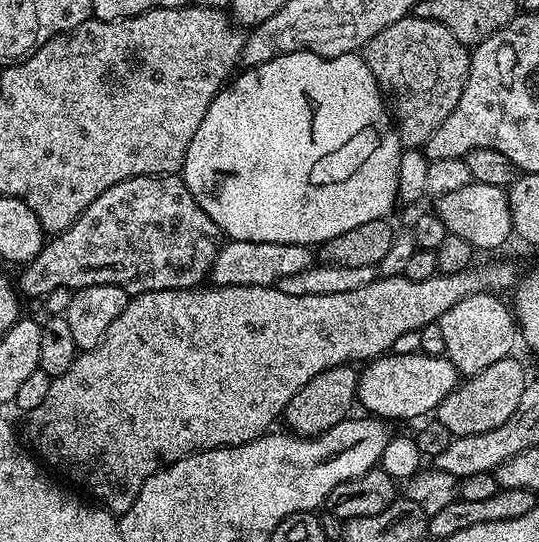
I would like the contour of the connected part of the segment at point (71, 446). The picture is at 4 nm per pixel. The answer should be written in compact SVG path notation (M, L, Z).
M490 260L487 264L475 262L469 268L460 270L456 274L439 274L432 278L413 280L407 276L379 275L366 286L348 293L328 294L327 296L304 296L284 294L276 286L199 286L196 288L173 288L172 290L156 290L155 292L139 292L130 296L128 306L108 326L108 334L96 346L96 350L79 352L78 357L64 370L64 374L53 377L48 386L48 398L36 406L26 417L26 436L30 439L29 447L39 457L43 456L54 468L59 468L66 476L71 476L76 483L88 491L94 492L93 499L101 502L109 511L115 514L126 512L136 502L140 494L140 486L152 478L161 468L168 464L175 464L180 458L190 455L191 452L201 452L204 448L234 448L237 444L247 444L253 440L267 435L271 431L270 423L281 417L286 411L288 402L292 402L292 394L300 390L307 382L312 382L316 374L328 370L337 364L351 362L369 362L376 356L385 356L393 349L396 338L408 334L408 330L418 330L429 324L437 324L456 302L464 302L464 298L472 298L472 294L493 292L506 294L519 283L520 271L514 264L506 260Z

